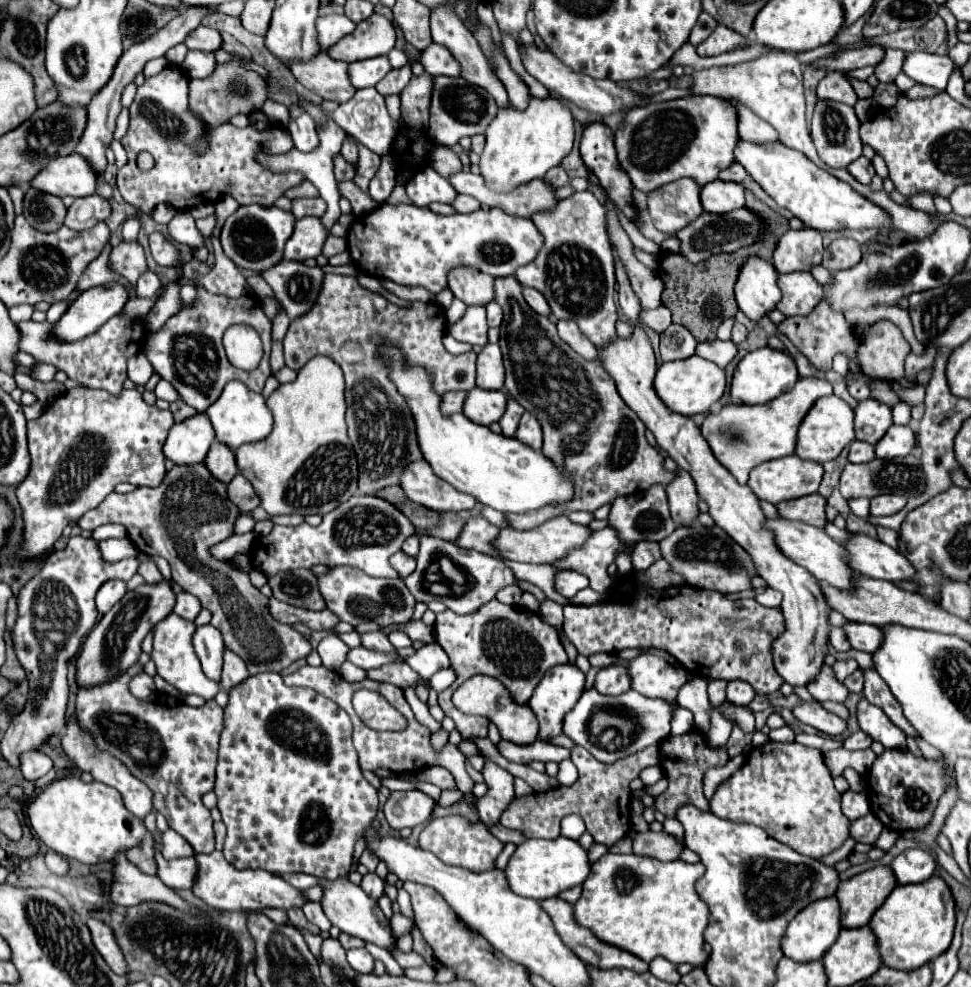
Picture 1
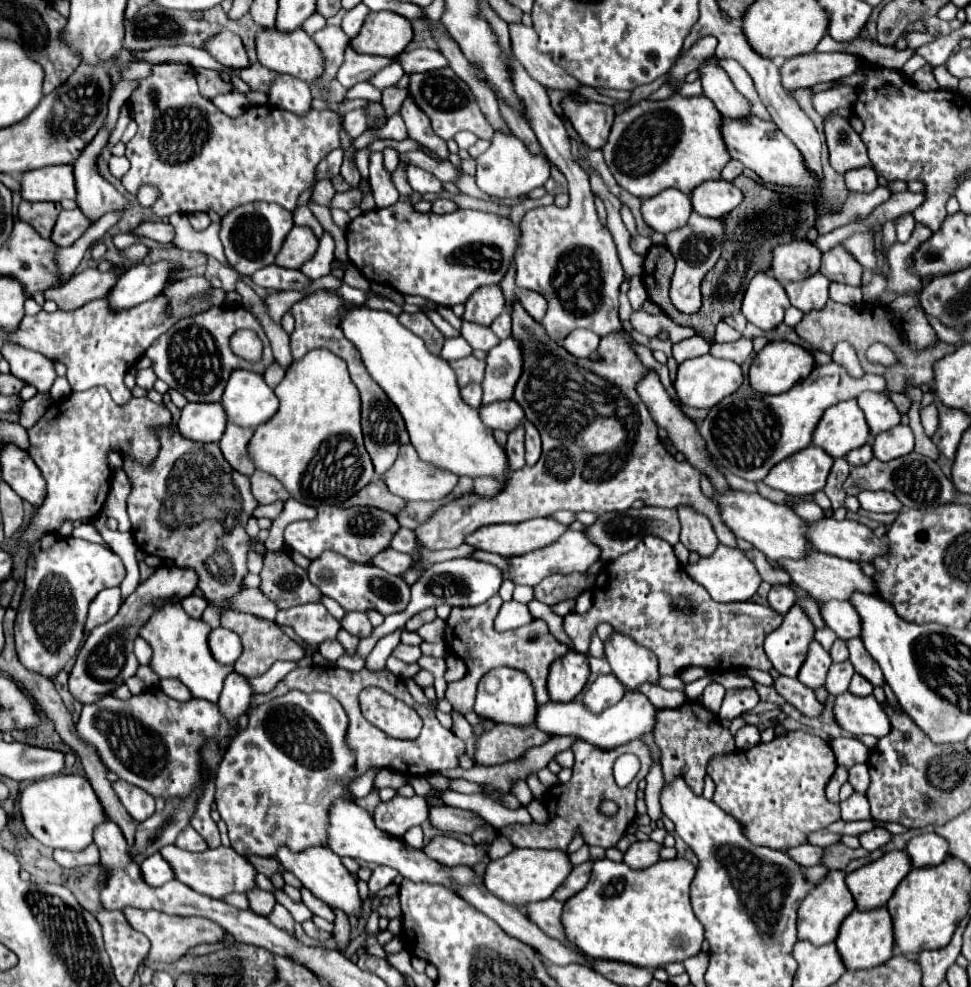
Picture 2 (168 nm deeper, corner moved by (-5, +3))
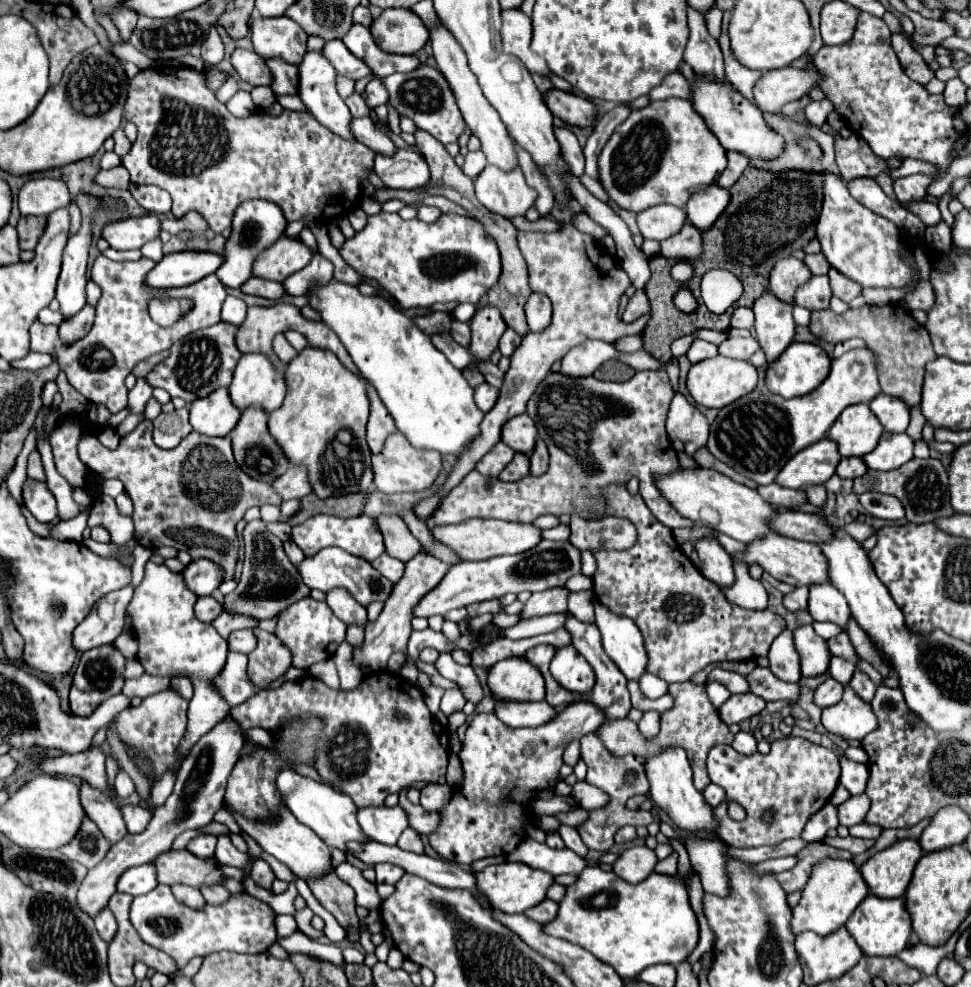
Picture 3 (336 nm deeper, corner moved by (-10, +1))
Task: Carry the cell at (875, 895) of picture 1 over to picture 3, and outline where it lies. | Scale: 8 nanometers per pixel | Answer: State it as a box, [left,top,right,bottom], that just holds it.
[860,839,924,899]

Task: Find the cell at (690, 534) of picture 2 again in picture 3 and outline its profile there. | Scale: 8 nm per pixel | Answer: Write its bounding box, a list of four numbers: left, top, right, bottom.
[696,539,734,589]

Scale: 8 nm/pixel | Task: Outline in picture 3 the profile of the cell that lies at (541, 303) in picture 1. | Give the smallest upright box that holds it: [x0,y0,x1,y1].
[526,293,552,331]

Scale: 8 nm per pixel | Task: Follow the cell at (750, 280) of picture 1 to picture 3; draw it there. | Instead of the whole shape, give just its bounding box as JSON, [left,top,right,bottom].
[754,291,794,361]

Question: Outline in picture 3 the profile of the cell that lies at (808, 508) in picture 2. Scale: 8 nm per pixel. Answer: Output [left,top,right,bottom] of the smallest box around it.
[756,483,806,509]

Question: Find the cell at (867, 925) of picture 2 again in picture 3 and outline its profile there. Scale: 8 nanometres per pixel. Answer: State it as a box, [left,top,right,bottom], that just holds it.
[846,893,912,957]

